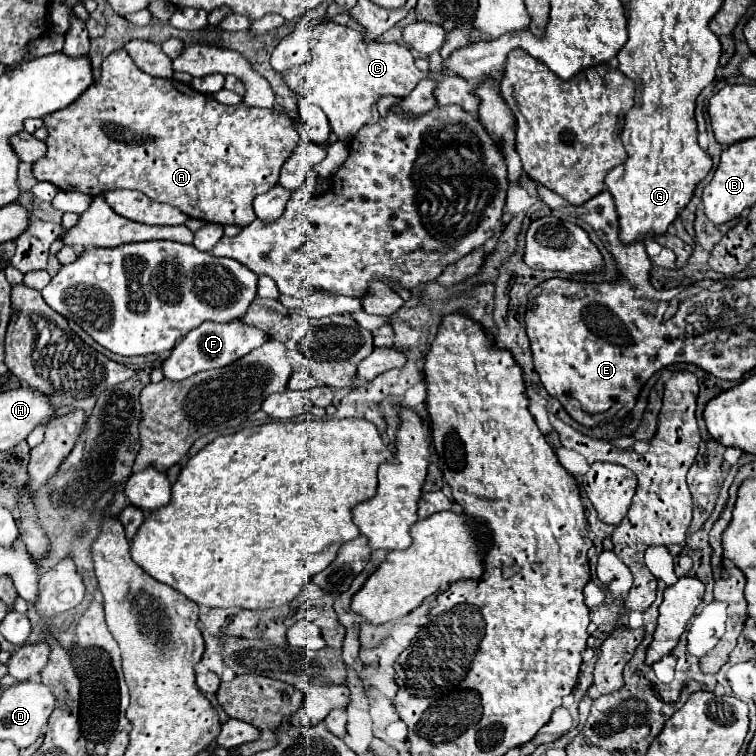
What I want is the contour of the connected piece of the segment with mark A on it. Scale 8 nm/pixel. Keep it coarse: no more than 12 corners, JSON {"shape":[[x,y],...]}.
{"shape":[[124,50],[46,116],[40,182],[256,220],[290,118]]}

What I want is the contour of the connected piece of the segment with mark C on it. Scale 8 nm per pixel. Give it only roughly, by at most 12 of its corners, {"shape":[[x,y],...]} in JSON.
{"shape":[[325,17],[292,92],[348,142],[384,94],[438,80],[440,106],[478,110],[464,78],[420,72],[408,48],[362,44]]}

